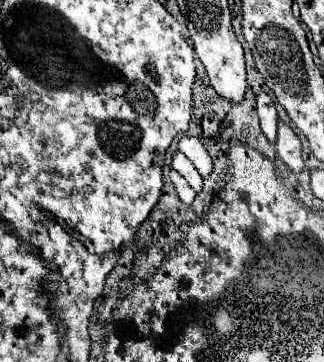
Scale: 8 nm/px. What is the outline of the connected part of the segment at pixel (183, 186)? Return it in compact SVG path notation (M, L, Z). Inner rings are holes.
M170 170L170 180L172 180L172 184L174 184L176 192L178 192L178 198L180 198L184 204L192 204L194 196L196 196L196 192L192 192L192 186L190 186L178 172L174 172L174 170Z

